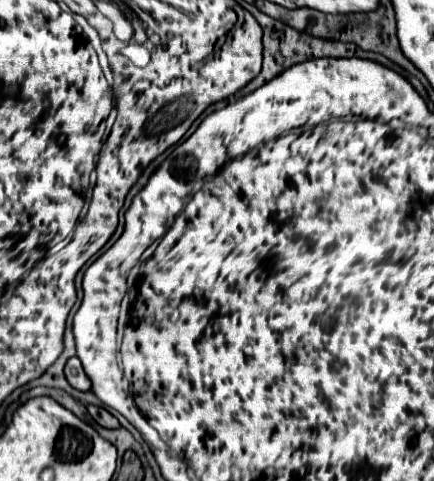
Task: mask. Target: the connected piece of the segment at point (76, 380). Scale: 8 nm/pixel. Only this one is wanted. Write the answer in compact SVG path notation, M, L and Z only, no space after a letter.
M78 357L70 359L64 367L64 373L66 373L66 379L68 383L74 387L74 389L80 389L80 391L88 391L90 389L90 379L86 377L84 369L82 369L82 363Z

